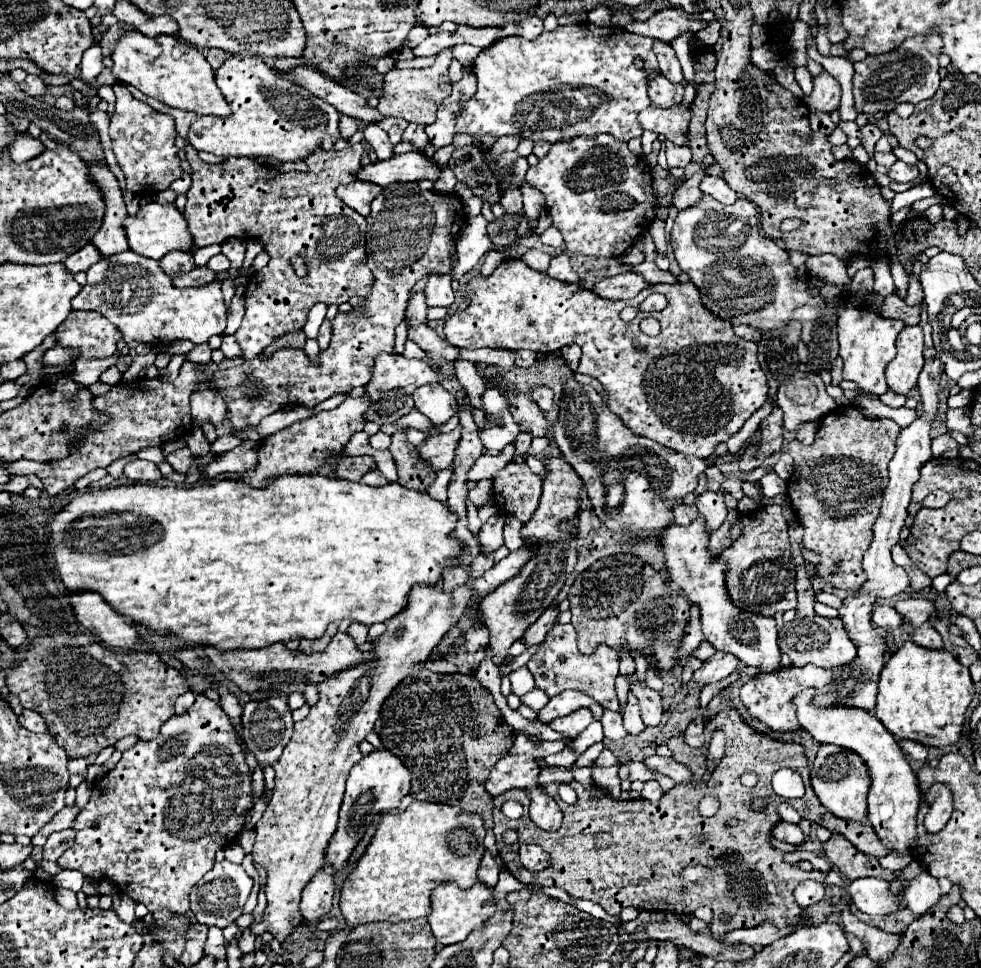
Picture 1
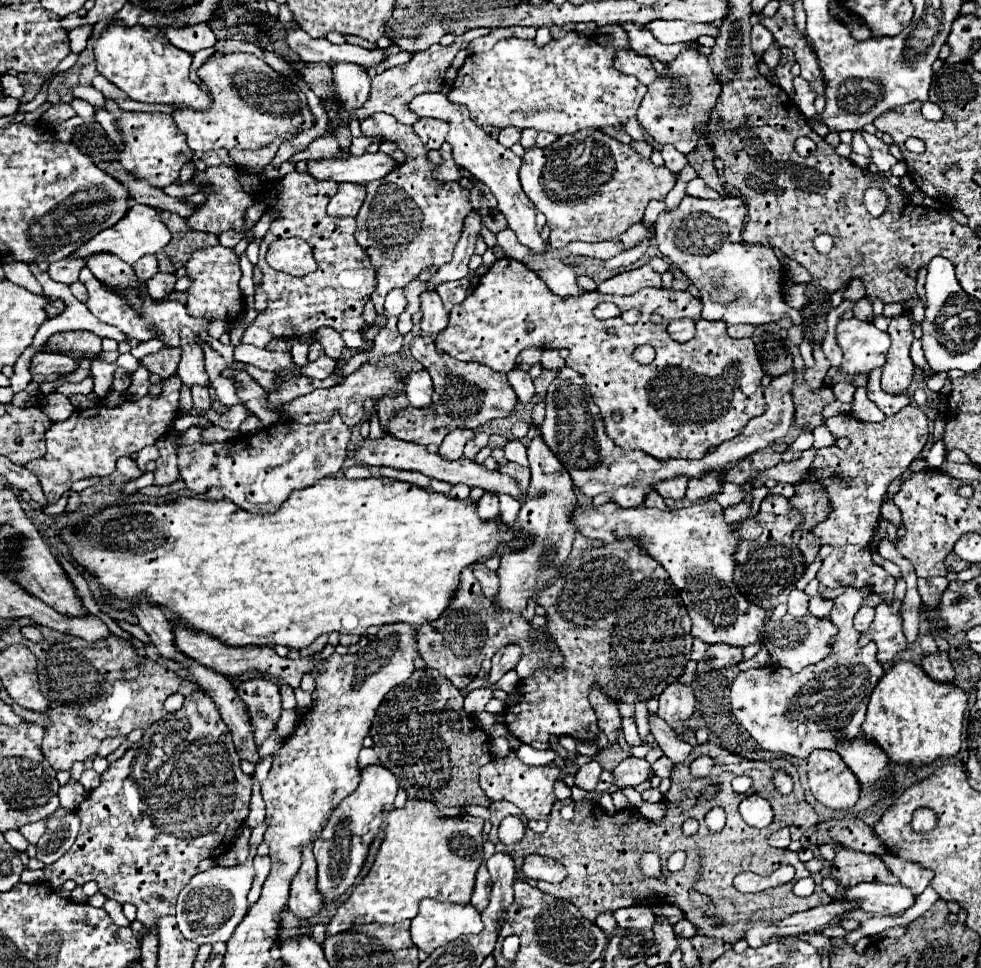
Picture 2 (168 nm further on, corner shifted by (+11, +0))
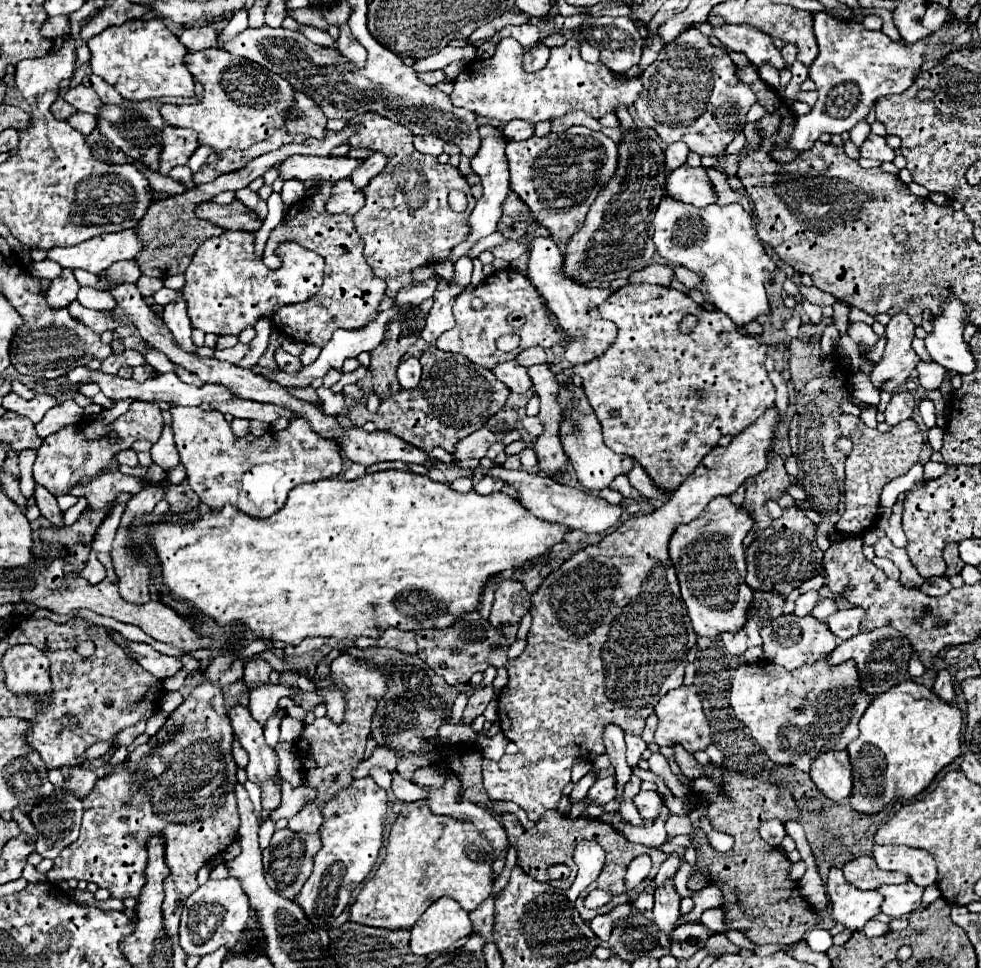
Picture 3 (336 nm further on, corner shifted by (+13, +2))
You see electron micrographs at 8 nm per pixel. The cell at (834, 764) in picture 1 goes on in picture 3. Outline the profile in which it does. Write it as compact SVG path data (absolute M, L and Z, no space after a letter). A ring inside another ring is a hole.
M846 750L818 754L808 774L818 790L834 802L840 802L852 794L852 764Z

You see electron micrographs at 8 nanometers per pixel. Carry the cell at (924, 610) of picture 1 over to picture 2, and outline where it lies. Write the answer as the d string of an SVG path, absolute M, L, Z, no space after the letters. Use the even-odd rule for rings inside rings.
M888 604L876 606L876 616L870 626L860 638L860 646L866 646L868 642L874 642L878 648L878 662L882 668L890 670L896 662L896 656L908 648L908 642L902 634L902 618L900 612L896 612Z

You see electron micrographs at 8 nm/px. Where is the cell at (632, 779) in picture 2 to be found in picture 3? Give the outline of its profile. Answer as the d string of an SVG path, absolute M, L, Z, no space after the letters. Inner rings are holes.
M614 774L606 778L598 778L596 784L588 790L588 802L606 804L610 800L614 800Z

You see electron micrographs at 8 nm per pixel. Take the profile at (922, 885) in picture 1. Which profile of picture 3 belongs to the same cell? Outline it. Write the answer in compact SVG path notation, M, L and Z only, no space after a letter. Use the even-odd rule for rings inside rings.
M874 844L872 856L878 868L888 872L904 872L910 876L912 882L916 882L922 888L936 882L936 862L926 850Z

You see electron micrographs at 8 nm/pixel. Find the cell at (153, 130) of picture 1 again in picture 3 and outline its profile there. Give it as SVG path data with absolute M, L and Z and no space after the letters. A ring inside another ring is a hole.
M164 126L158 172L162 172L162 176L168 176L168 172L174 166L186 164L196 148L198 148L198 140L196 140L194 130L176 128L176 126Z

